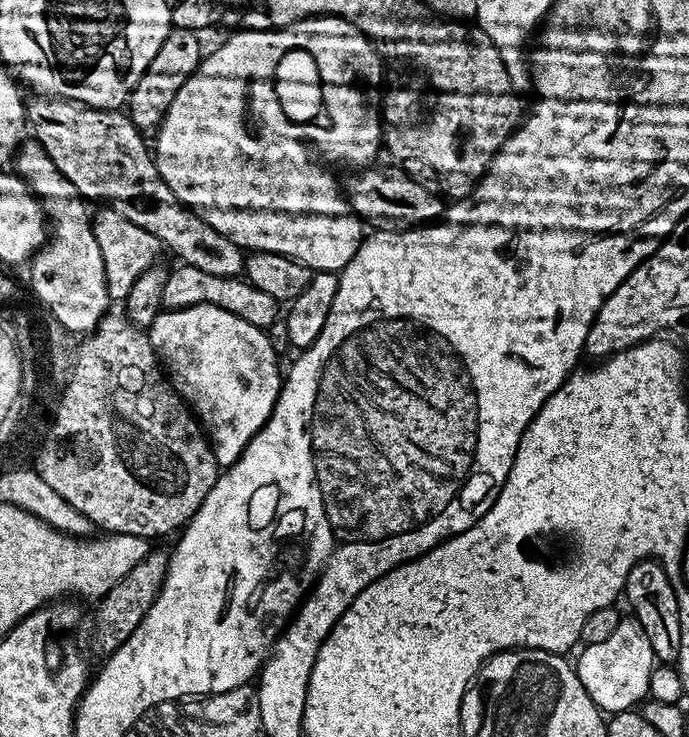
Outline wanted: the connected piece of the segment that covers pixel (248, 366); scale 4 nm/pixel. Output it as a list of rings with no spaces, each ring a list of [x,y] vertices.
[[[209,304],[161,310],[146,331],[168,383],[194,413],[208,437],[217,465],[221,469],[229,468],[238,462],[250,438],[254,438],[254,434],[264,428],[280,396],[282,368],[278,363],[278,355],[271,349],[267,331],[250,326],[250,322],[242,322],[242,318],[238,318],[238,314],[230,314],[230,310]]]

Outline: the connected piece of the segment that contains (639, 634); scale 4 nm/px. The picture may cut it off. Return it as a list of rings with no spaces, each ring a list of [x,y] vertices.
[[[634,618],[620,619],[610,638],[597,644],[583,645],[579,652],[580,657],[574,660],[576,673],[582,686],[586,686],[586,694],[590,694],[601,713],[635,709],[648,696],[650,674],[658,661],[654,650],[650,650],[650,638],[646,638],[646,630],[642,630]]]

